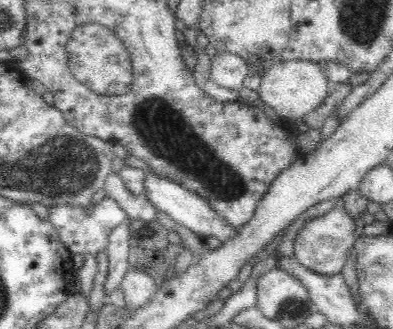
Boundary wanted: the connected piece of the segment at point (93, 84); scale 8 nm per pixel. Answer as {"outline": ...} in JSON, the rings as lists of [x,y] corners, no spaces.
{"outline":[[[98,22],[82,23],[74,27],[66,42],[67,62],[74,77],[89,87],[94,95],[120,96],[130,91],[132,64],[123,41]]]}

